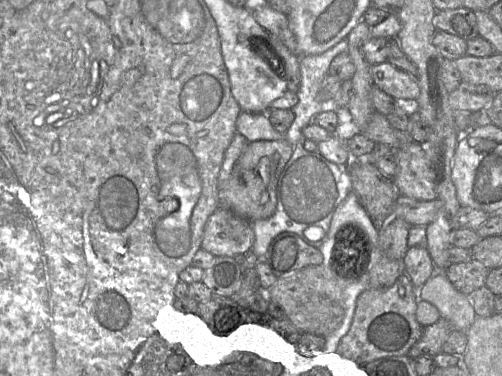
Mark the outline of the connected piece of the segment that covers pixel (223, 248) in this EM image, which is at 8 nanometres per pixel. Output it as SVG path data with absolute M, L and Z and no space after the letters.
M219 206L207 220L200 249L216 257L234 257L251 251L253 241L251 223Z

